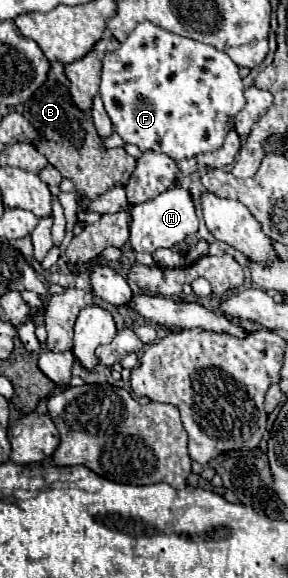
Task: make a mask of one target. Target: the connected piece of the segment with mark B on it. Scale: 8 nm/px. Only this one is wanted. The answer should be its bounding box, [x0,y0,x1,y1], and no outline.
[22,62,136,210]

